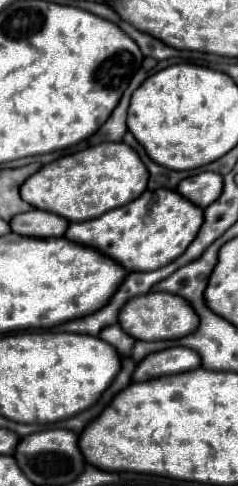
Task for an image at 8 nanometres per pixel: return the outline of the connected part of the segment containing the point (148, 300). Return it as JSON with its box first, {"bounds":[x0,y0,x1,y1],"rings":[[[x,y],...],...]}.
{"bounds":[119,293,197,341],"rings":[[[147,293],[147,295],[135,297],[121,309],[119,321],[123,331],[127,331],[131,337],[139,341],[181,339],[197,331],[197,313],[193,313],[193,309],[185,305],[183,297],[177,297],[173,293]]]}

